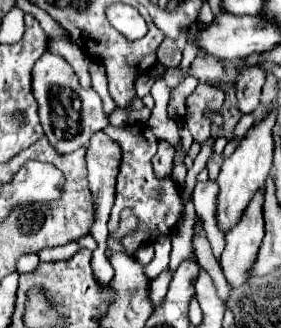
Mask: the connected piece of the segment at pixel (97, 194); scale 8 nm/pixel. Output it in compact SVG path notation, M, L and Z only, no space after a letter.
M96 133L92 135L92 141L88 145L88 153L86 153L86 163L88 163L88 179L90 179L90 189L94 193L94 227L92 227L92 237L98 241L98 249L94 251L92 259L100 259L102 261L102 283L108 283L112 279L112 265L108 263L104 249L106 249L106 223L108 223L108 215L114 203L114 185L116 185L116 175L118 175L118 165L122 161L122 149L118 149L118 143L112 141L110 137L106 137L106 133Z

